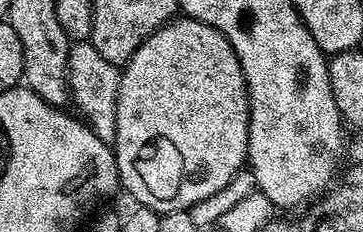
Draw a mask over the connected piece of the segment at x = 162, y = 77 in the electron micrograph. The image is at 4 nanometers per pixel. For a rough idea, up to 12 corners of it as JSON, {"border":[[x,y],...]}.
{"border":[[196,18],[122,67],[122,189],[162,216],[244,169],[251,105]]}

